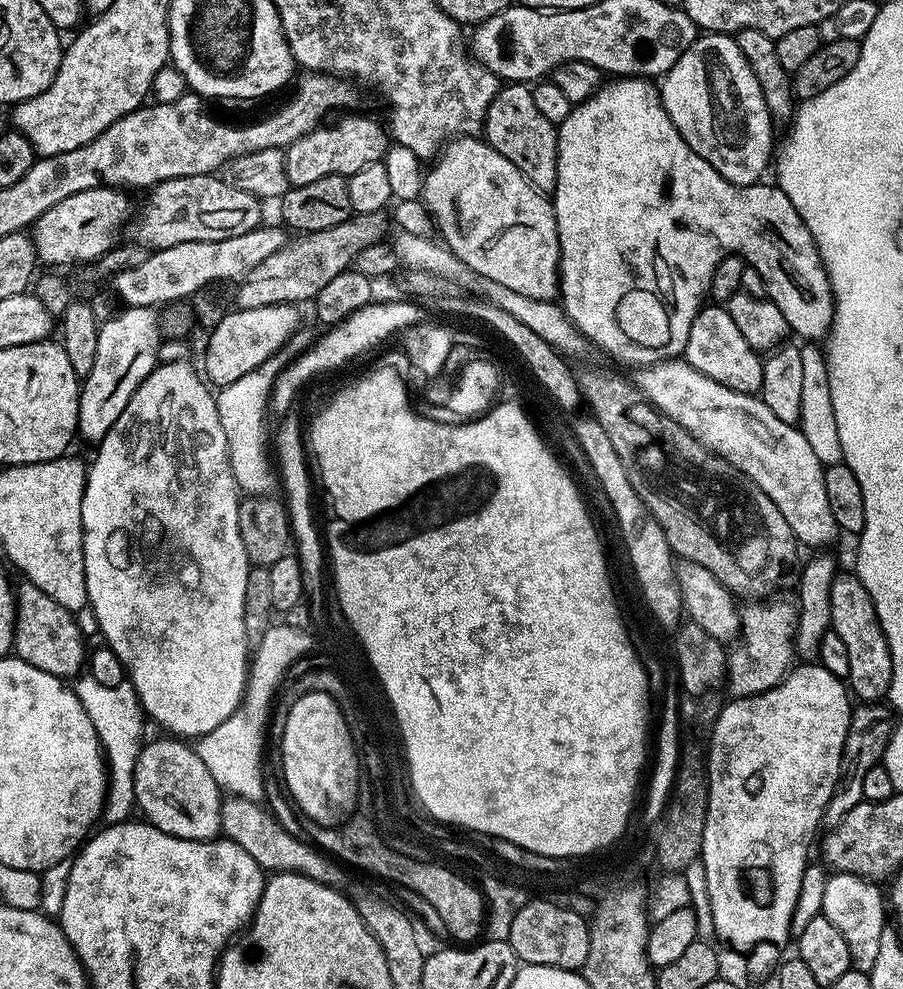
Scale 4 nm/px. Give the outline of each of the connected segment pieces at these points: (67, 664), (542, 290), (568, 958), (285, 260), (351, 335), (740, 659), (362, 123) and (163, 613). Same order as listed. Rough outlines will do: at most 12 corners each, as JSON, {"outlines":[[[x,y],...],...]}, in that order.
{"outlines":[[[27,582],[15,655],[61,678],[86,664],[77,617]],[[478,136],[449,139],[421,201],[466,266],[553,301],[551,199]],[[532,898],[507,942],[521,965],[583,969],[585,917]],[[383,211],[305,232],[239,281],[242,308],[315,301],[384,238]],[[408,300],[373,302],[331,325],[278,374],[283,417],[307,380],[423,321]],[[748,602],[727,653],[733,697],[770,690],[796,656],[797,605]],[[344,116],[284,152],[293,188],[381,162],[385,125]],[[157,363],[87,465],[90,613],[149,721],[248,683],[213,389]]]}

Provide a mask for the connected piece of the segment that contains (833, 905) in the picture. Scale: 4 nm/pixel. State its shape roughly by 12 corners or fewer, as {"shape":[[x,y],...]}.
{"shape":[[828,876],[822,914],[846,938],[852,968],[871,972],[886,926],[877,883]]}

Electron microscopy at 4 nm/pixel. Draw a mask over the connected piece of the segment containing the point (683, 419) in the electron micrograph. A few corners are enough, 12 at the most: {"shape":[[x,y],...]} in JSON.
{"shape":[[662,358],[630,379],[782,510],[801,545],[841,535],[825,466],[759,395]]}

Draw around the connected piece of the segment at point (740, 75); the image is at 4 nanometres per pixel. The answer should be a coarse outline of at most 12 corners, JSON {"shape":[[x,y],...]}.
{"shape":[[703,33],[659,81],[682,138],[754,184],[774,121],[729,33]]}

